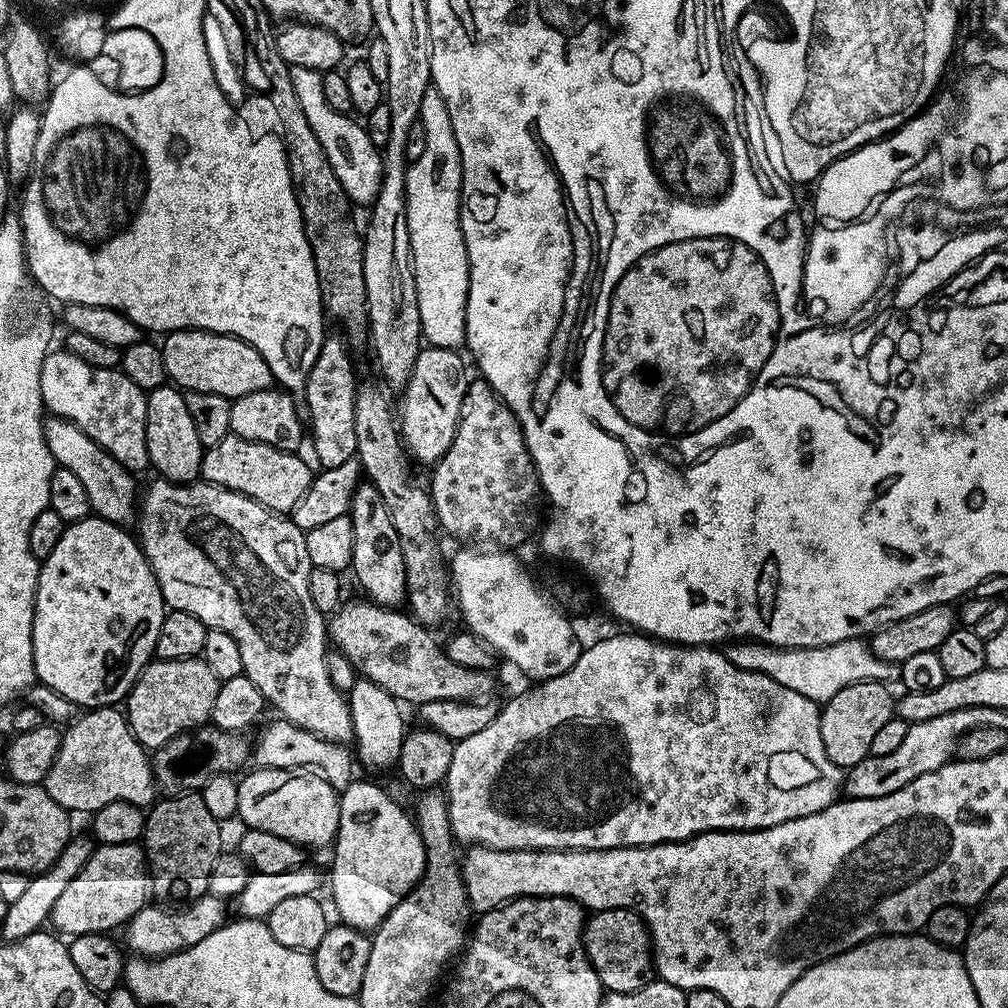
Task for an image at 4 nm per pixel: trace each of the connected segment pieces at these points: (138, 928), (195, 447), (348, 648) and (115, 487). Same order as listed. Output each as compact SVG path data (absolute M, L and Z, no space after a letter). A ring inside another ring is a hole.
M203 895L198 899L185 903L173 910L168 906L146 906L126 925L128 931L127 951L136 958L157 960L170 954L178 954L190 946L198 946L202 938L210 938L214 930L218 930L229 919L229 901L217 896ZM172 911L172 912L171 912ZM177 911L177 912L176 912Z
M165 386L163 388L156 388L153 392L147 393L148 401L146 402L146 450L148 451L148 463L154 469L157 468L159 475L163 479L168 480L171 484L190 484L201 479L200 467L202 466L202 458L204 457L206 449L200 445L198 438L198 430L194 430L194 418L190 418L190 410L188 409L188 402L185 393L176 386Z
M367 598L359 599L352 601L349 599L331 613L327 621L327 633L331 643L339 652L346 654L346 658L350 658L350 662L363 679L382 686L382 690L386 690L394 699L405 705L419 706L426 702L442 702L443 700L466 700L469 704L491 701L492 691L496 688L496 680L492 677L494 675L491 671L467 669L466 666L460 666L457 662L451 661L441 641L436 641L432 637L435 635L413 620L407 611L389 610L380 607L379 604L373 604Z
M49 415L44 421L44 437L50 454L55 458L57 465L82 481L86 490L86 498L90 498L93 513L112 524L132 526L138 520L138 488L137 477L129 472L118 458L114 458L90 434L86 434L76 424L64 420L61 416Z

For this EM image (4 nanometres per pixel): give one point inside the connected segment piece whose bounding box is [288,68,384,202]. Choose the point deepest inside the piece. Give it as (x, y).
(356, 160)

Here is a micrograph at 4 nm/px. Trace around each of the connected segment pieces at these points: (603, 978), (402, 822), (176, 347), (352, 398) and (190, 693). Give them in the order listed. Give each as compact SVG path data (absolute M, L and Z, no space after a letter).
M602 908L587 917L584 953L598 974L601 989L608 992L642 990L642 986L653 979L654 961L648 927L637 912L631 912L628 908Z
M353 779L352 783L347 788L339 793L340 797L340 817L338 818L338 830L334 841L334 849L336 853L332 856L332 876L330 872L330 888L332 884L332 900L336 903L336 912L341 921L347 924L350 928L359 930L374 930L380 925L385 918L390 914L390 910L394 910L394 906L398 906L398 902L402 902L405 896L419 884L420 879L424 877L424 867L428 864L428 852L424 849L424 843L420 837L420 829L417 827L417 822L411 815L404 813L404 808L387 792L384 788L379 788L376 784L371 784L368 780Z
M184 328L181 332L169 332L163 337L162 351L168 380L188 392L209 392L233 401L271 388L274 384L270 366L262 354L236 336L205 332L203 328Z
M329 335L318 354L318 362L314 362L314 370L310 370L302 393L302 399L308 403L307 419L308 416L312 419L310 444L312 440L312 448L316 451L315 463L320 463L321 469L342 466L342 462L356 455L354 412L357 391L358 379L356 368L352 365L352 356L338 337Z
M202 658L195 660L153 659L141 670L126 697L129 730L148 750L161 748L168 740L207 725L212 719L214 698L222 681Z

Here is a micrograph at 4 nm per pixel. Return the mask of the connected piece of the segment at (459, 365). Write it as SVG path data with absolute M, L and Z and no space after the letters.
M424 346L414 362L408 385L402 390L404 405L398 408L402 443L413 461L435 466L454 442L464 393L470 383L469 377L464 377L464 360L460 354L450 348Z

